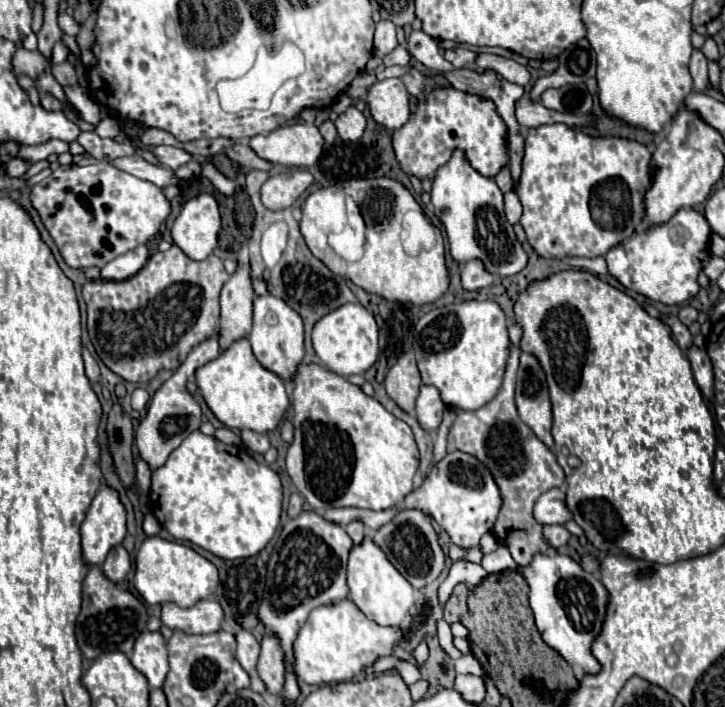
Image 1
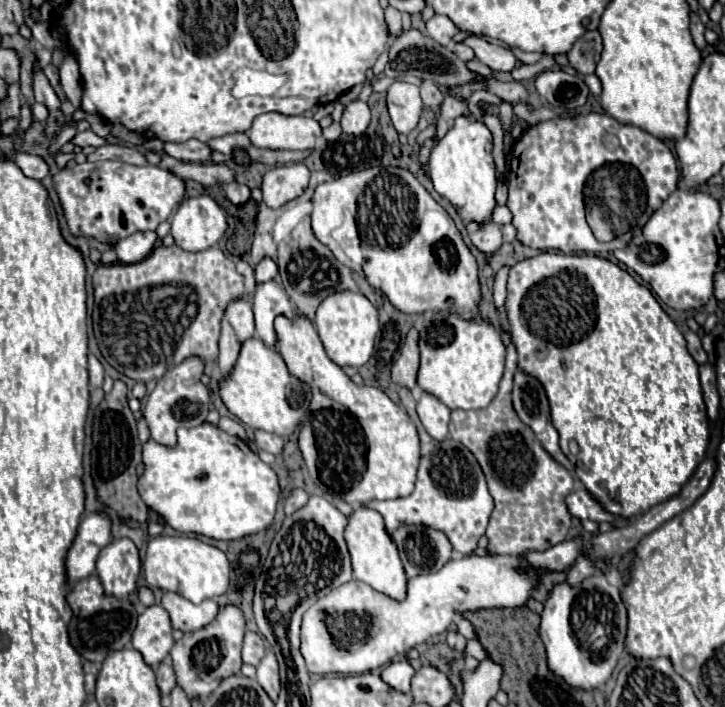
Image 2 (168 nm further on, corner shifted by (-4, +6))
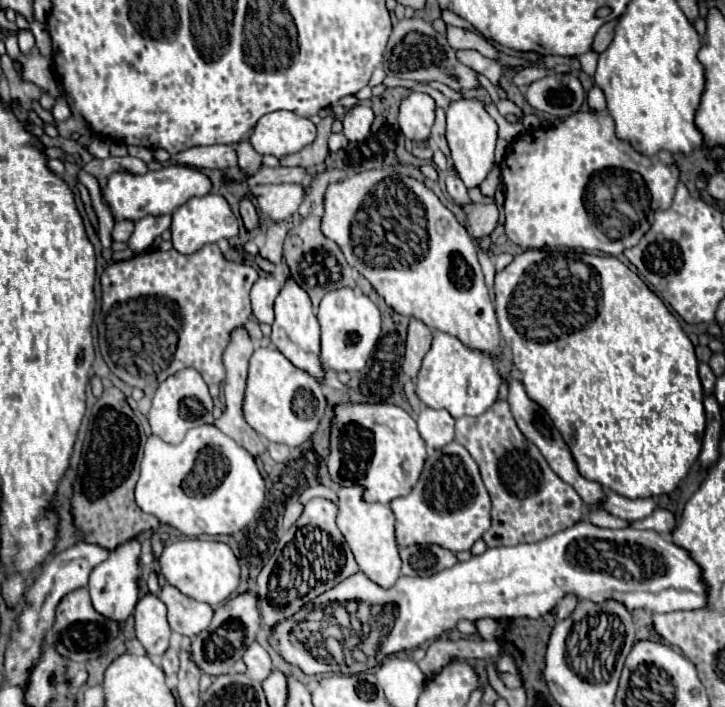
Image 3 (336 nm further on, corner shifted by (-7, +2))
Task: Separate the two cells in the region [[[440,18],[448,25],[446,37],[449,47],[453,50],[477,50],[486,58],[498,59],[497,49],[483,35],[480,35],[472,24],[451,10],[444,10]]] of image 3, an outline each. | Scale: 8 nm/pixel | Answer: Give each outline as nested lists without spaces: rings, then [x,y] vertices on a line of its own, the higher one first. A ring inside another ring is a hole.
[[[444,10],[440,18],[442,18],[443,22],[445,22],[447,25],[463,28],[480,35],[480,32],[476,30],[472,24],[469,24],[466,20],[463,20],[457,14],[451,12],[451,10]]]
[[[448,25],[446,37],[453,50],[477,50],[486,58],[498,59],[498,51],[483,35],[475,34],[463,28]]]

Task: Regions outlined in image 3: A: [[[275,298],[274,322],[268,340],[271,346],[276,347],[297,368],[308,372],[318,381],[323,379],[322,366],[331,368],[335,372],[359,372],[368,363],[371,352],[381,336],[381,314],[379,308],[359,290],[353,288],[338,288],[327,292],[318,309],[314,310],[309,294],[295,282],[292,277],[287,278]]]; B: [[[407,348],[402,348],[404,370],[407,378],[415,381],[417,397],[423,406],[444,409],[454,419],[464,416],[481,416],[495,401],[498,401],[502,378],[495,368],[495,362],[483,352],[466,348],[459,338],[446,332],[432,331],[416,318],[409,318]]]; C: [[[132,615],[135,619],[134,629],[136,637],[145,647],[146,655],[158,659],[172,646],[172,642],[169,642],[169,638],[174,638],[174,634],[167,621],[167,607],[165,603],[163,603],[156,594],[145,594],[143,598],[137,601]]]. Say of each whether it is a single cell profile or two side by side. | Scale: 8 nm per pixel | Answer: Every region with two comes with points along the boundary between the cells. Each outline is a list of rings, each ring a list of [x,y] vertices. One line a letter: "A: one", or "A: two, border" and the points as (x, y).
A: two, border (315, 310), (315, 317), (319, 324), (318, 356), (322, 365)
B: two, border (432, 331), (430, 347), (422, 358), (415, 381)
C: one

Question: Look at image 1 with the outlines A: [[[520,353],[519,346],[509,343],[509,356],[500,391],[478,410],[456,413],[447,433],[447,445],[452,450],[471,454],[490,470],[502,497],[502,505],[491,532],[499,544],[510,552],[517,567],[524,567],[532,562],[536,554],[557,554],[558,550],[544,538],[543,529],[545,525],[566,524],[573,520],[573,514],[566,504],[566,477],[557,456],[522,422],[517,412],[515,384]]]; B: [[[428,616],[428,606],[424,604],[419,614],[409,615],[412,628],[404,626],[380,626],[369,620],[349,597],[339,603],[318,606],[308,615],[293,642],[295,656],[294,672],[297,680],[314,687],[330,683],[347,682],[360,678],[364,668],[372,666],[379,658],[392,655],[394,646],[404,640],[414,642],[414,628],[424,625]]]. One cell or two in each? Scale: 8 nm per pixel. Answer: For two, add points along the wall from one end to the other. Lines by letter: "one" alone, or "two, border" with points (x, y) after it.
A: two, border (563, 488), (560, 486), (551, 487), (535, 501), (532, 511), (533, 516), (544, 525)
B: one

